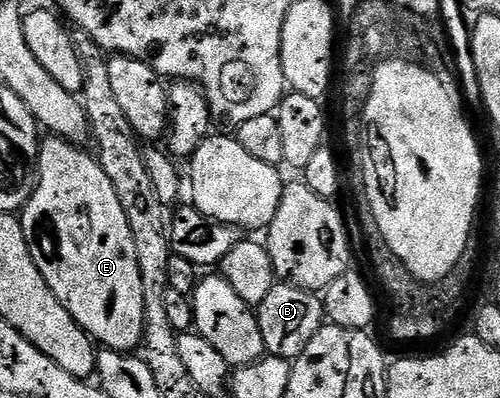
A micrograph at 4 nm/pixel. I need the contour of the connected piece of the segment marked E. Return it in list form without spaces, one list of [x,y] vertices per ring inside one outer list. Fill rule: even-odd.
[[[46,137],[41,140],[38,149],[38,173],[34,184],[34,192],[20,212],[24,237],[32,261],[38,272],[44,277],[48,289],[52,289],[52,293],[56,293],[60,305],[64,305],[68,309],[68,313],[72,313],[72,317],[85,329],[86,334],[94,340],[95,344],[111,351],[130,353],[143,346],[146,333],[144,281],[140,281],[140,265],[136,261],[136,241],[132,241],[132,229],[128,229],[128,217],[124,217],[124,208],[120,205],[120,197],[116,197],[116,189],[112,189],[112,181],[108,181],[108,173],[104,173],[104,169],[100,169],[97,158],[89,150],[87,150],[88,152],[82,150],[86,149],[83,149],[77,143],[69,143],[67,139]]]

